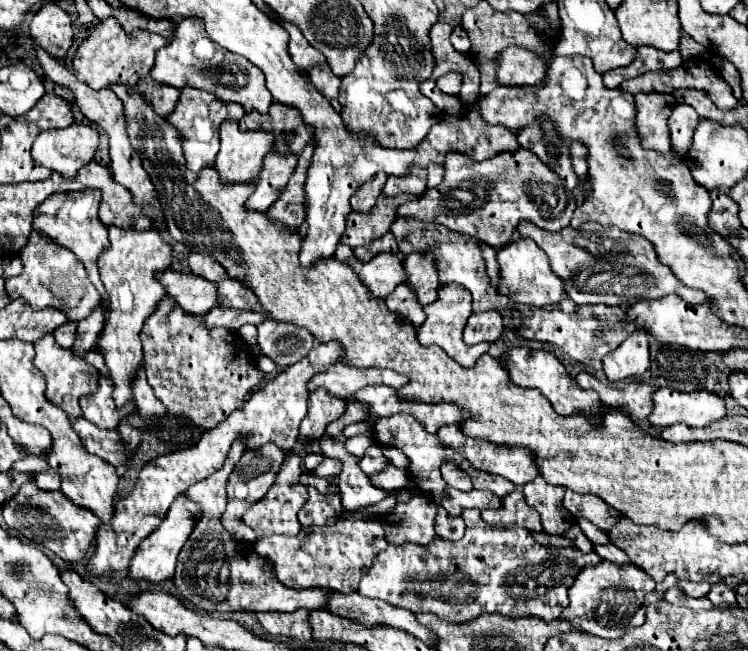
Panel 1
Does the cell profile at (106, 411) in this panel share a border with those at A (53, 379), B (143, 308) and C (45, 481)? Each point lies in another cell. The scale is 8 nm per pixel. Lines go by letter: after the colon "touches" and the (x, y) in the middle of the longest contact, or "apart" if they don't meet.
A: touches (87, 395)
B: touches (112, 395)
C: apart

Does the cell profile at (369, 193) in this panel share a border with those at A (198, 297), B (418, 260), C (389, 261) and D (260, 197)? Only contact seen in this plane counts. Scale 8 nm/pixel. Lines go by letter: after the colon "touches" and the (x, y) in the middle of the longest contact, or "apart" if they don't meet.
A: apart
B: apart
C: apart
D: apart

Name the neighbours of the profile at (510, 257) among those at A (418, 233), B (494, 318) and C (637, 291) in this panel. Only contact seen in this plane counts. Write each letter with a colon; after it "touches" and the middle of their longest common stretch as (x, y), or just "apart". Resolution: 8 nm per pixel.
A: touches (504, 295)
B: apart
C: touches (548, 262)

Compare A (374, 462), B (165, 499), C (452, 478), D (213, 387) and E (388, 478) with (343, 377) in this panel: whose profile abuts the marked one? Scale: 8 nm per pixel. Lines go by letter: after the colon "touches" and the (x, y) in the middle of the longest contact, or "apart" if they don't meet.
A: apart
B: touches (319, 372)
C: apart
D: apart
E: apart

